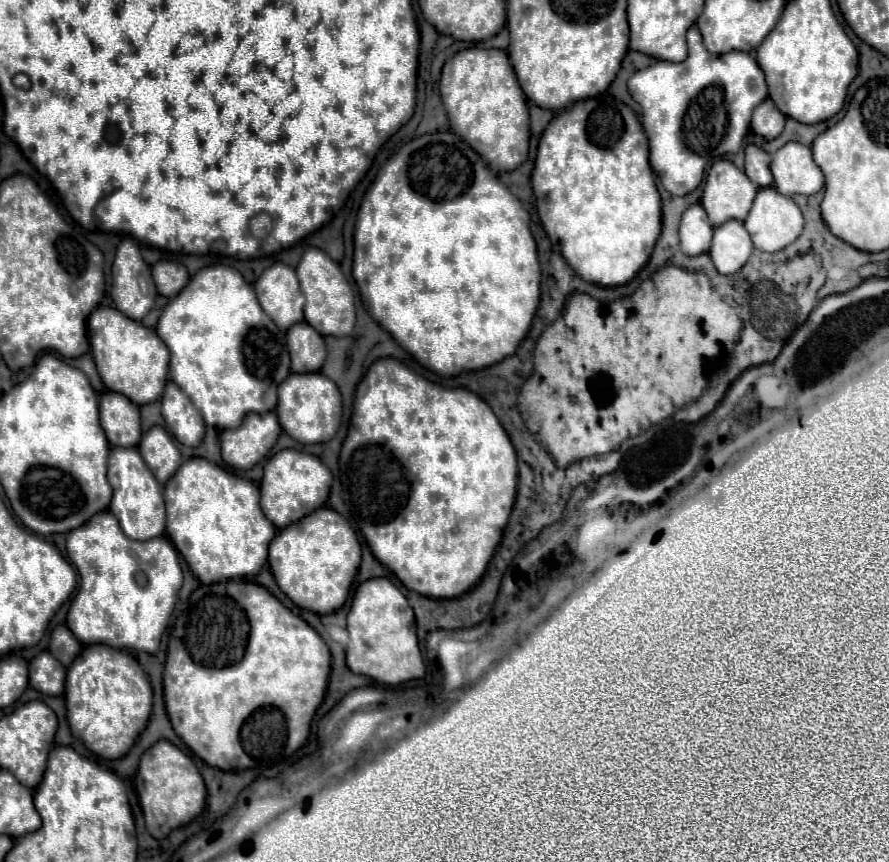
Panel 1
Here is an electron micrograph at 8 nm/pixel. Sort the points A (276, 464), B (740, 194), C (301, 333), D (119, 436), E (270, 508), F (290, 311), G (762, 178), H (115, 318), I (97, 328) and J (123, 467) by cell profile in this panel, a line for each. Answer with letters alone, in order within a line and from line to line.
A E
B
C
D
F
G
H I
J

